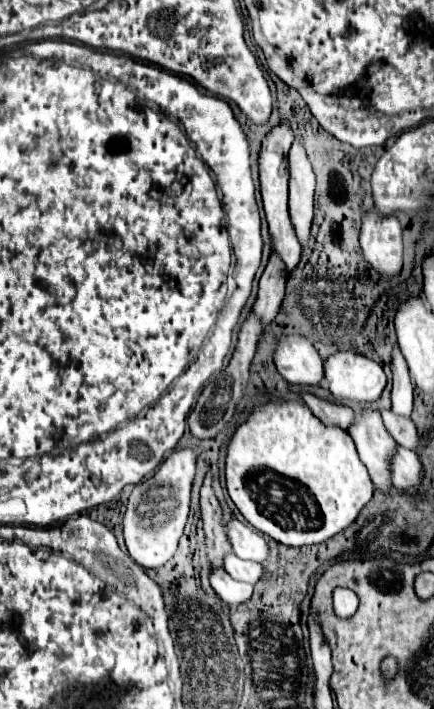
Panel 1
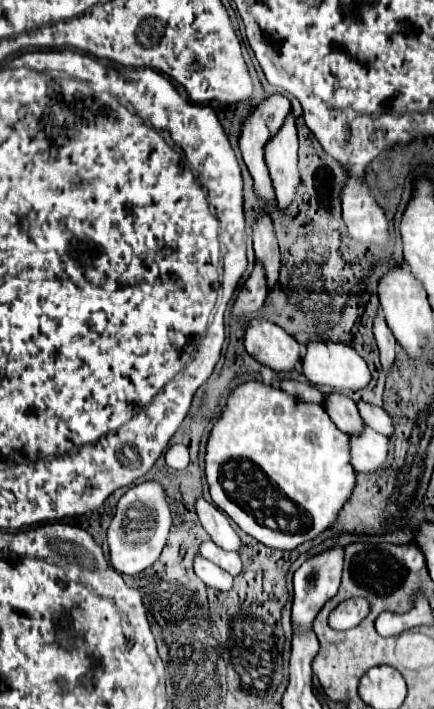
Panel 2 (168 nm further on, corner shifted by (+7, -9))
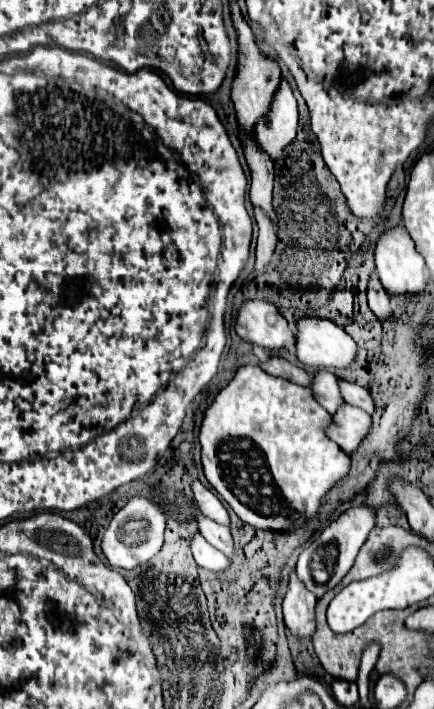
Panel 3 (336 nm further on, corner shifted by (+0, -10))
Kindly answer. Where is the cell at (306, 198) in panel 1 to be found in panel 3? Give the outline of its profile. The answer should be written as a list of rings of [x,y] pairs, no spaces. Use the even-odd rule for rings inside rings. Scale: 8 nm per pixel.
[[[281,80],[281,86],[273,98],[269,114],[257,122],[255,140],[259,148],[263,148],[273,162],[287,156],[287,146],[295,140],[299,128],[299,110],[297,100],[287,84]]]

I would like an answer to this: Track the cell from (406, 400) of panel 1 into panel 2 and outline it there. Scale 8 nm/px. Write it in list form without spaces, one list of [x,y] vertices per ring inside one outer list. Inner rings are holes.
[[[376,313],[376,317],[374,317],[374,337],[376,337],[378,349],[380,349],[382,365],[388,371],[396,359],[396,339],[394,339],[392,331],[388,329],[388,325],[380,313]]]

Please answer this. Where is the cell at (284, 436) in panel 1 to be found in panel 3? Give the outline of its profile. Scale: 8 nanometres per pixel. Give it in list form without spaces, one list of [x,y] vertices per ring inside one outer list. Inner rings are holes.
[[[241,366],[235,374],[235,378],[215,396],[213,404],[205,410],[205,416],[203,416],[203,424],[201,424],[201,432],[199,432],[199,442],[201,442],[201,462],[203,462],[203,470],[205,470],[205,476],[209,480],[209,484],[217,490],[217,494],[233,508],[233,512],[249,526],[253,528],[259,528],[259,530],[271,530],[271,532],[293,532],[301,526],[305,526],[307,520],[313,520],[317,518],[319,514],[319,508],[323,504],[323,498],[327,496],[327,492],[339,482],[343,480],[349,470],[351,470],[351,458],[327,436],[327,426],[331,422],[331,414],[319,406],[319,402],[315,400],[313,392],[309,388],[303,388],[303,386],[297,386],[297,384],[291,384],[289,380],[283,380],[283,378],[275,378],[267,372],[263,372],[259,366]]]

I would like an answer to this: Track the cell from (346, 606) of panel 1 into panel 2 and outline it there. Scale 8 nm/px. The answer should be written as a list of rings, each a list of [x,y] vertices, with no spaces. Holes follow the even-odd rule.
[[[336,545],[322,553],[312,555],[306,559],[294,573],[294,601],[292,601],[292,619],[294,623],[300,623],[300,627],[312,627],[312,621],[316,617],[316,611],[332,599],[340,587],[342,577],[342,563],[344,563],[344,547]]]

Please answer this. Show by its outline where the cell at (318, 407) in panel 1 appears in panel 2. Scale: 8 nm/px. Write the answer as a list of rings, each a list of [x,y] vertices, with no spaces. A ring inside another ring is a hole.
[[[282,379],[280,381],[280,387],[286,391],[286,393],[290,393],[290,395],[294,395],[296,399],[302,399],[302,401],[306,401],[306,403],[318,403],[318,405],[322,405],[324,403],[324,393],[320,393],[314,385],[310,385],[310,383],[300,383],[300,381],[294,381],[294,379]]]

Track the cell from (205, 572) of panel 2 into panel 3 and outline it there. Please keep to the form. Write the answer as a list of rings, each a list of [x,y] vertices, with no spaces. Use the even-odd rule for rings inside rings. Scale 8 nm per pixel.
[[[195,534],[193,542],[191,542],[191,552],[193,552],[193,558],[195,562],[205,568],[205,570],[211,570],[211,572],[225,572],[229,570],[231,562],[219,552],[215,550],[201,534]]]

